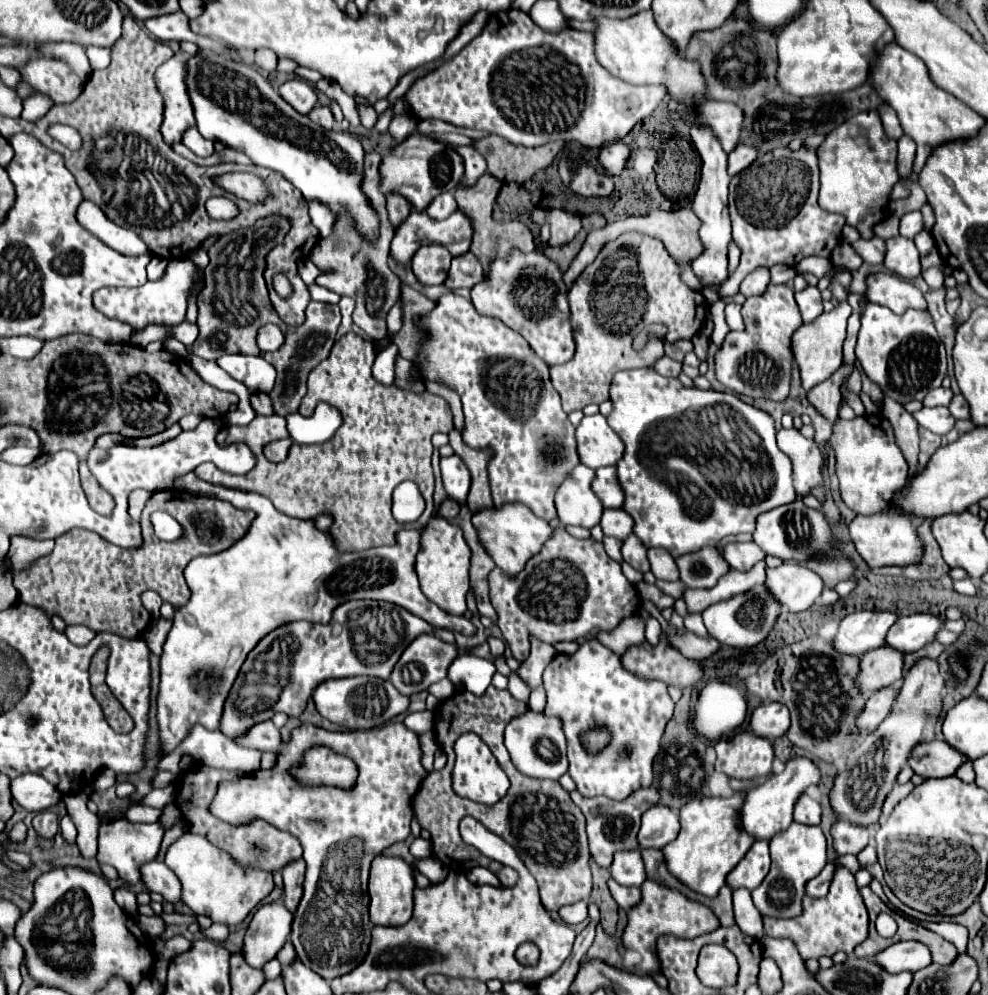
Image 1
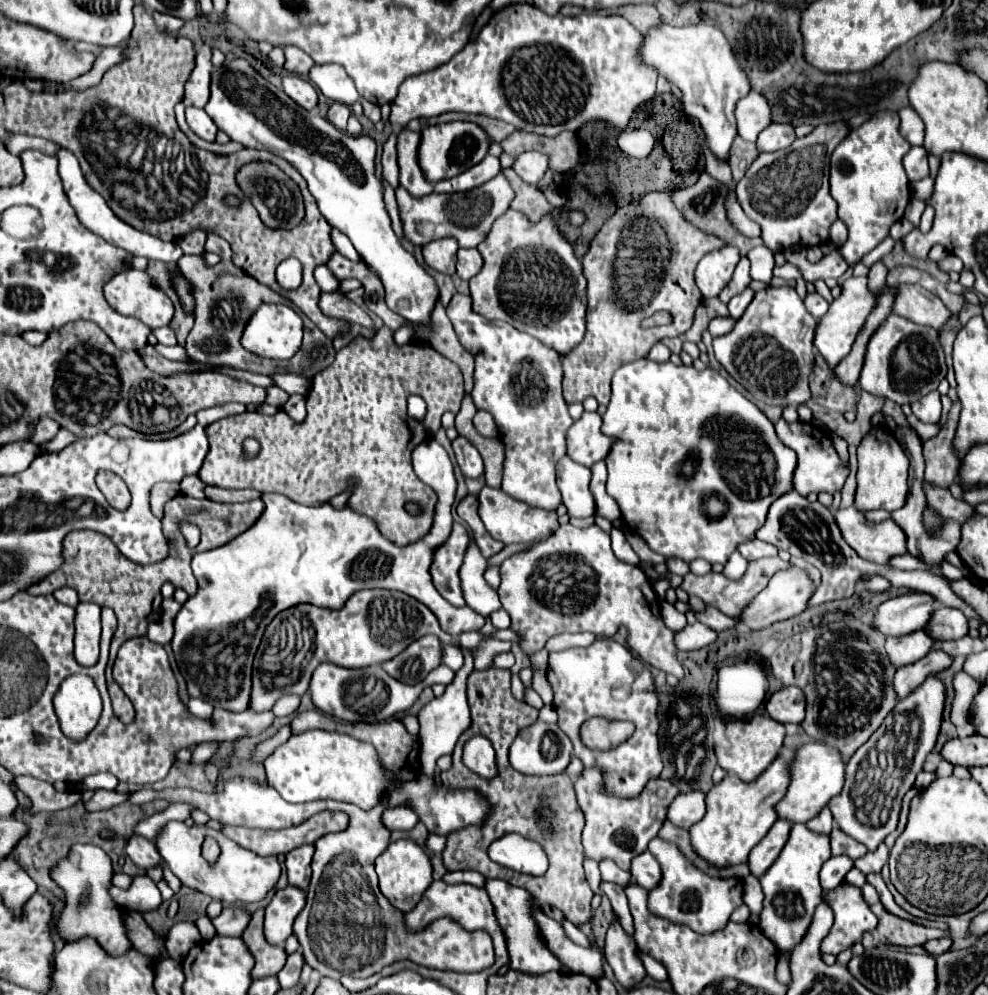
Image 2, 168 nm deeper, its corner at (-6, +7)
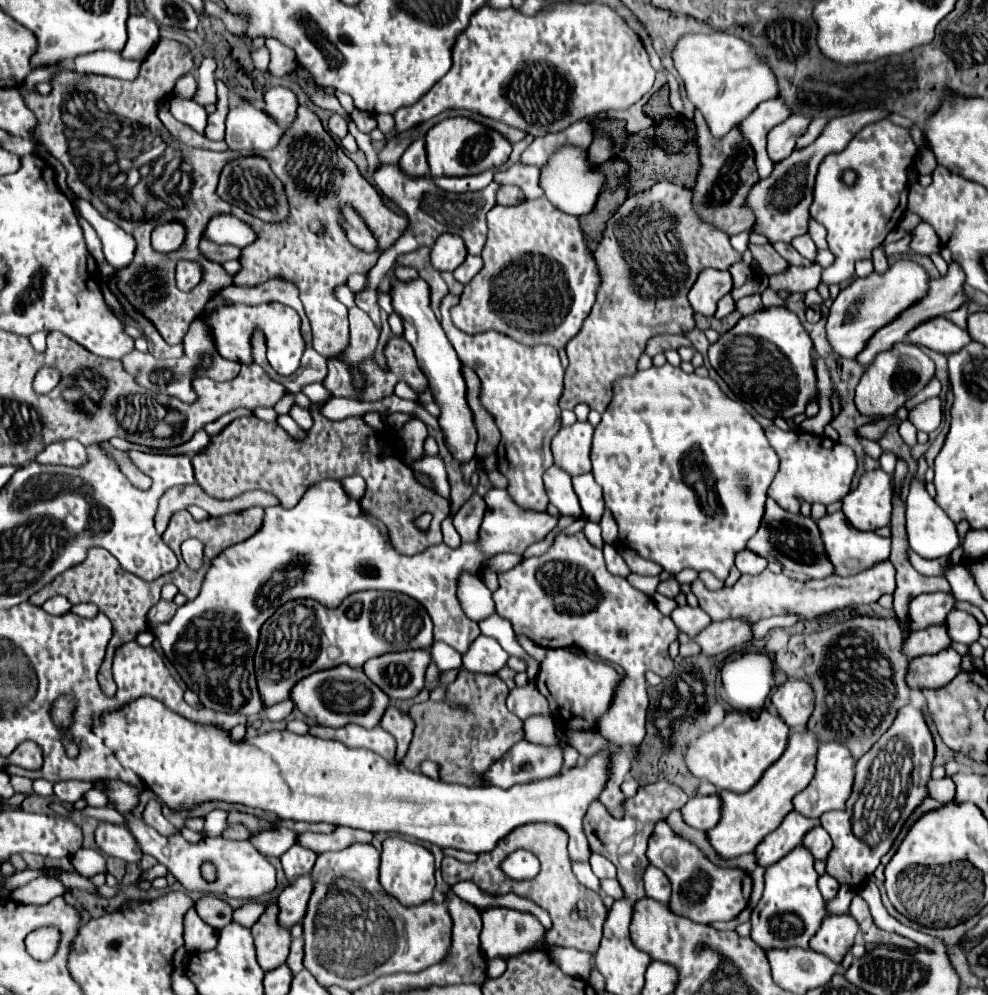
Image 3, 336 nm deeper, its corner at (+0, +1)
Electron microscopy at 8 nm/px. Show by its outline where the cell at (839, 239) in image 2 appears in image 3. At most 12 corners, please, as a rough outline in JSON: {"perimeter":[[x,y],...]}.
{"perimeter":[[809,220],[809,236],[819,248],[827,248],[827,230]]}

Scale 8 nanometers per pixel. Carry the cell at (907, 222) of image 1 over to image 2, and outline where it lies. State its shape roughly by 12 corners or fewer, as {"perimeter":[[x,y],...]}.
{"perimeter":[[911,200],[905,218],[917,226],[925,210],[925,202]]}

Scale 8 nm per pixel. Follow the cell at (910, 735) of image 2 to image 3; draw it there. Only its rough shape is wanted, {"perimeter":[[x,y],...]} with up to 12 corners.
{"perimeter":[[901,708],[819,822],[827,874],[865,884],[929,796],[935,746]]}

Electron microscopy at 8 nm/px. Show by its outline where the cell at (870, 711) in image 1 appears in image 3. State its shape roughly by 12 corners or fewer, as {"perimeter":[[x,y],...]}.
{"perimeter":[[953,648],[911,660],[911,688],[941,688],[961,672]]}

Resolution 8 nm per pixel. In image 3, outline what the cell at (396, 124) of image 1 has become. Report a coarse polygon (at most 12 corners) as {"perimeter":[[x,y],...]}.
{"perimeter":[[415,140],[399,164],[409,176],[427,176],[425,140]]}

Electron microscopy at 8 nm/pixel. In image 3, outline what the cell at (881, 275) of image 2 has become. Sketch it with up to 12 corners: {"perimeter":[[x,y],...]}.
{"perimeter":[[885,246],[873,250],[873,264],[877,272],[889,268]]}

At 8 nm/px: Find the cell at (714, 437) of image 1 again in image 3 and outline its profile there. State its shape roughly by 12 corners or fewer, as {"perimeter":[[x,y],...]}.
{"perimeter":[[671,364],[617,380],[595,482],[619,540],[729,576],[779,470]]}

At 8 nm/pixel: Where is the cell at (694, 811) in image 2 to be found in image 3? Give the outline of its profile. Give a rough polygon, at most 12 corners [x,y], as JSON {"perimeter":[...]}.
{"perimeter":[[695,796],[683,818],[697,830],[711,830],[721,818],[721,798]]}

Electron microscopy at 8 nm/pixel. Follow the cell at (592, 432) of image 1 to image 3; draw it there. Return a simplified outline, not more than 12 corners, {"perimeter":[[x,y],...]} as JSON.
{"perimeter":[[589,422],[551,440],[555,466],[569,476],[591,472]]}

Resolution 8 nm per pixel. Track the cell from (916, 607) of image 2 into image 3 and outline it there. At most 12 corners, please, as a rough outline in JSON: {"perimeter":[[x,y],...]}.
{"perimeter":[[951,592],[921,594],[909,604],[911,630],[943,624]]}

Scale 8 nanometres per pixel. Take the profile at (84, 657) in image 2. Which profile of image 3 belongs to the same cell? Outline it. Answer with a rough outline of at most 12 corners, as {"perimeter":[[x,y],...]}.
{"perimeter":[[77,604],[71,612],[83,618],[97,616],[95,604]]}

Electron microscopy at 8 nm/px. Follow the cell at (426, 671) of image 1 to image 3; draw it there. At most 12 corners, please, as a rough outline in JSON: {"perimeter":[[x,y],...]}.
{"perimeter":[[427,650],[387,652],[363,664],[391,700],[425,686]]}

